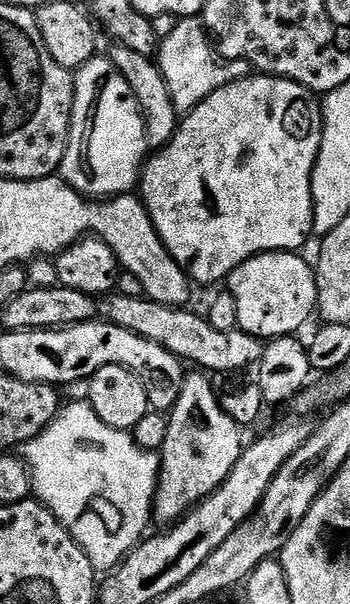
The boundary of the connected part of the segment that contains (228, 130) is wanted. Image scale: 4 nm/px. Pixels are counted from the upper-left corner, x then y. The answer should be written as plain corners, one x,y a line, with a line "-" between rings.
264,75
241,77
238,81
227,83
223,87
219,87
219,91
207,95
207,99
203,99
203,103
199,103
191,112
180,118
173,140
167,142
164,149
154,152
146,160
141,170
139,196
155,223
155,231
163,239
163,243
175,259
175,263
179,263
179,267
183,267
190,282
196,283
198,286
200,286
199,284
213,285
216,281
224,282
231,275
231,271
235,271
235,267
239,267
247,259
257,256
258,253
304,250
305,240
313,233
311,179
319,155
322,135
321,101
307,87
282,77
266,77

